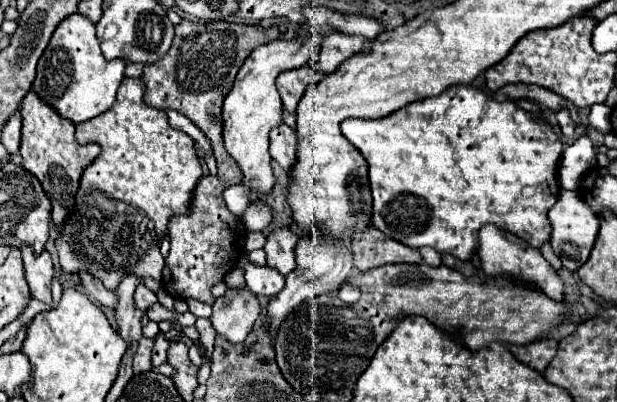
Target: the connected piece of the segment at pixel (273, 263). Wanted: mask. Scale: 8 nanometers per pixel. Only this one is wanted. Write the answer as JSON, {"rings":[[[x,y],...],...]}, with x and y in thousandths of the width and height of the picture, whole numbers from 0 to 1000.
{"rings":[[[467,560],[441,575],[431,590],[431,609],[428,609],[438,664],[454,674],[457,684],[467,684],[480,664],[476,649],[480,604],[483,604],[483,585]]]}

